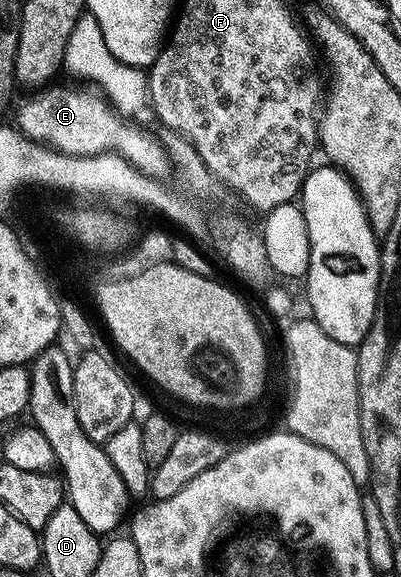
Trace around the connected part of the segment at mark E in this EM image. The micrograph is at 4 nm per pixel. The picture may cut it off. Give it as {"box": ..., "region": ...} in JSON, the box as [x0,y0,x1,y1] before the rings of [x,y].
{"box":[16,84,172,179],"region":[[[51,84],[37,91],[31,92],[30,97],[22,101],[18,109],[18,122],[16,128],[24,137],[37,141],[49,148],[56,149],[60,153],[71,153],[77,157],[91,157],[97,153],[109,153],[111,151],[123,157],[129,165],[134,165],[146,177],[155,179],[165,178],[165,173],[172,169],[172,158],[165,144],[161,145],[150,133],[145,133],[138,125],[133,125],[133,120],[127,119],[119,113],[97,89],[93,87],[78,87],[73,89],[70,85]]]}

